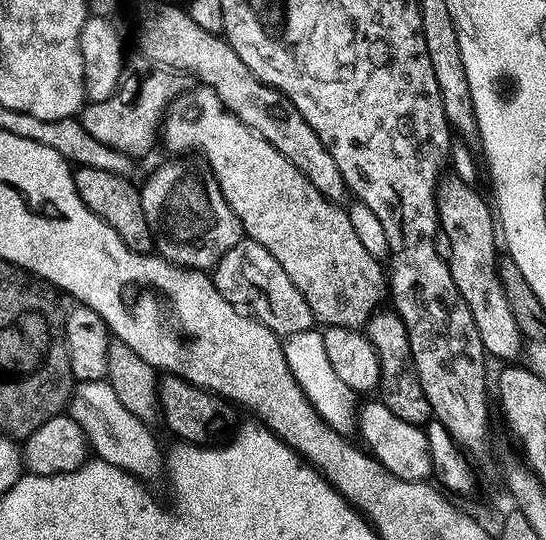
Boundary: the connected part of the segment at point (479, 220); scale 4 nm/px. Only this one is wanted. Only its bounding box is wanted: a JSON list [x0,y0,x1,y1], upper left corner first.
[436,175,522,363]

